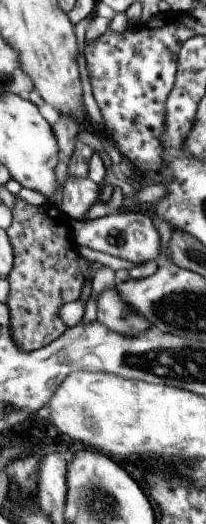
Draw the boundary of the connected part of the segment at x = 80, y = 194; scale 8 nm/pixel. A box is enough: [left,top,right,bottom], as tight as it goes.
[61,172,100,222]

